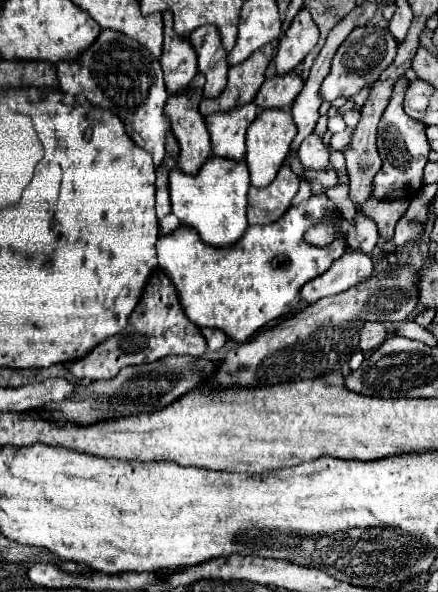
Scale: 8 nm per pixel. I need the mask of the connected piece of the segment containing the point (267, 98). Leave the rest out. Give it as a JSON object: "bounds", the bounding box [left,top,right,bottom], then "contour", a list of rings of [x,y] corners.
{"bounds":[255,71,303,109],"contour":[[[291,71],[285,75],[275,75],[271,79],[265,79],[261,85],[255,105],[259,109],[287,109],[293,105],[295,97],[303,89],[303,79],[299,73]]]}

